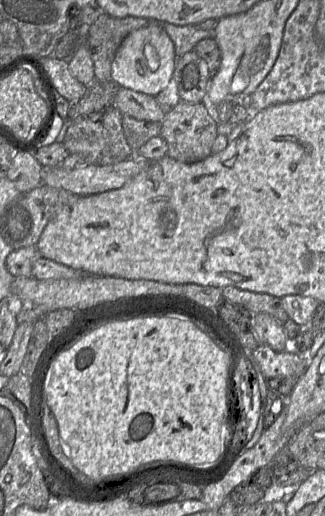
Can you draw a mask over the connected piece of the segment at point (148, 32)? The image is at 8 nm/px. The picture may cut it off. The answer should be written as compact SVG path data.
M159 22L131 31L122 41L112 62L111 80L119 86L154 97L171 80L176 66L174 43Z

